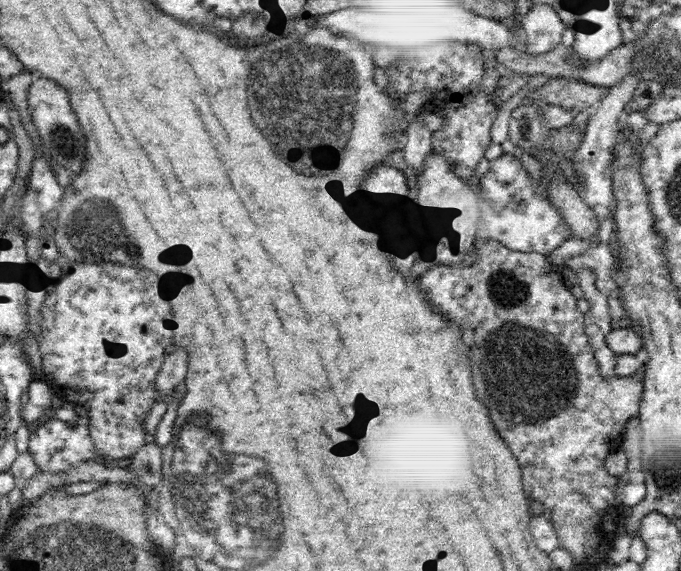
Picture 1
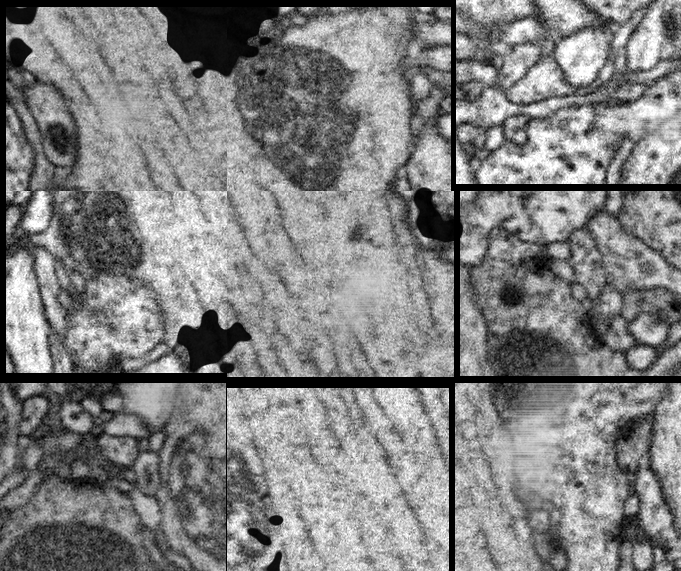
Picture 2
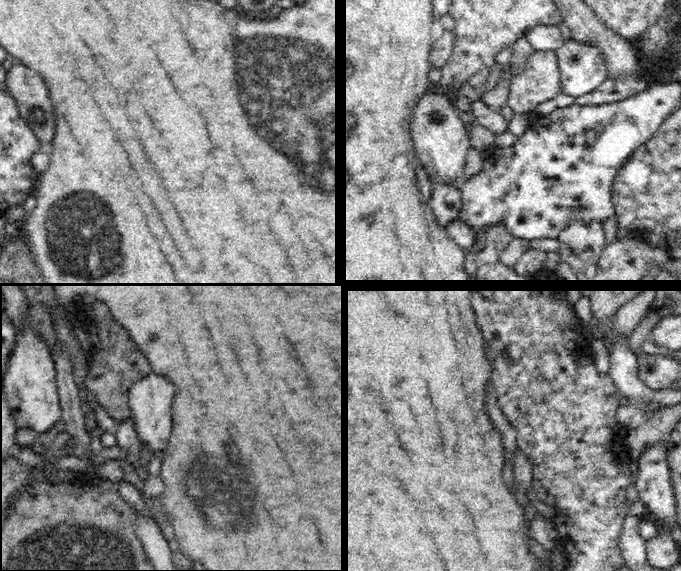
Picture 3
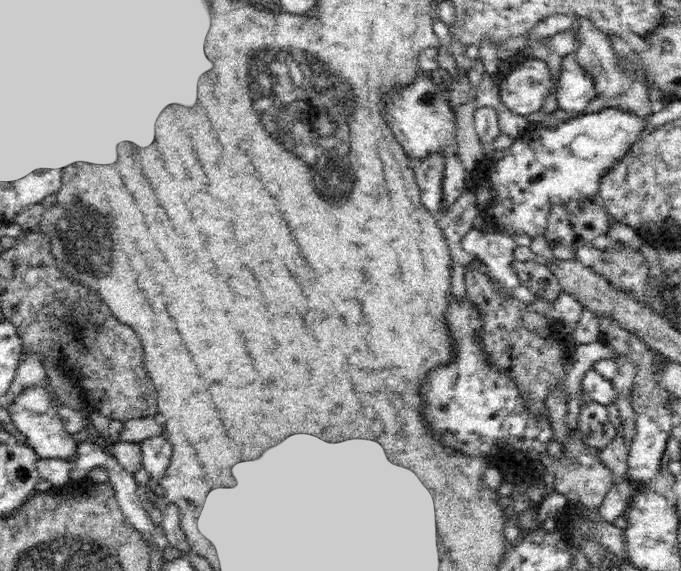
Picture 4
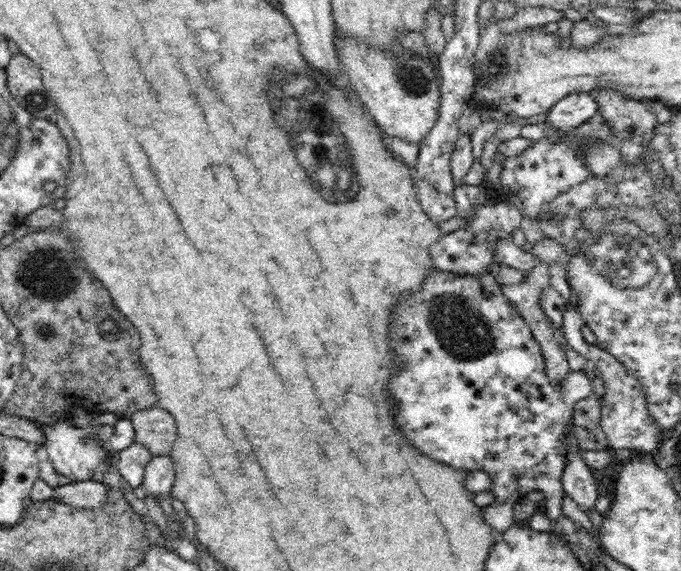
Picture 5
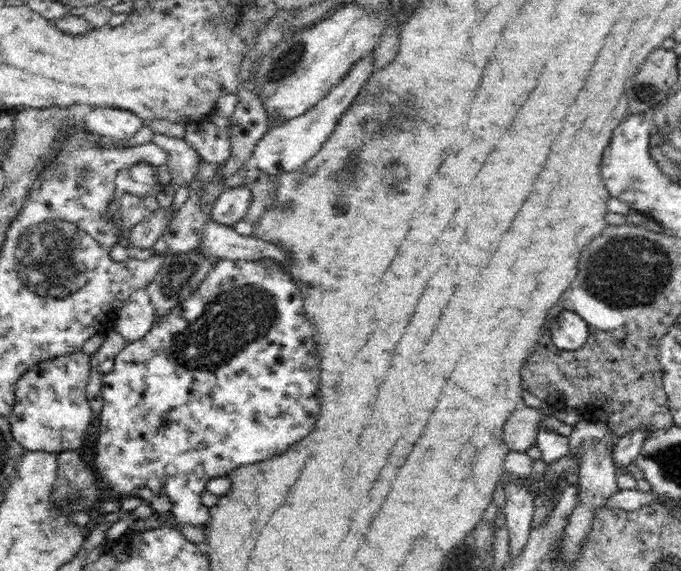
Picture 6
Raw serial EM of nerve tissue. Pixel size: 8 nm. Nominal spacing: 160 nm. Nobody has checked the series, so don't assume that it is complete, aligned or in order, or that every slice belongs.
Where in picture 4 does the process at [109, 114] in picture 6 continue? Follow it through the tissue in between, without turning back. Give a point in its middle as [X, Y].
[577, 91]

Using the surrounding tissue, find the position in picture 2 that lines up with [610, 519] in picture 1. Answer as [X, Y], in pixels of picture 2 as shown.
[610, 521]

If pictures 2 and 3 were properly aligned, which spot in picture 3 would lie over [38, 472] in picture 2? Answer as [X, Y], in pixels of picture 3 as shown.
[41, 469]

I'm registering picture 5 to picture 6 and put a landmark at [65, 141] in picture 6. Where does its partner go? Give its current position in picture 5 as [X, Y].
[615, 141]

